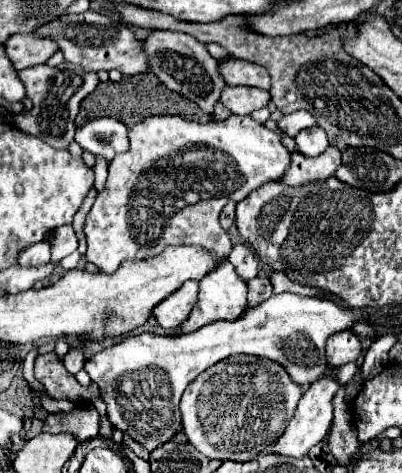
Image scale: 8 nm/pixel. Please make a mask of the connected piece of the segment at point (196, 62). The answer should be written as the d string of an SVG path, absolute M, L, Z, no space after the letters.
M151 30L147 38L143 40L143 50L147 54L149 70L157 76L159 82L163 82L173 92L183 94L185 98L197 102L205 112L213 112L213 104L219 100L219 94L225 86L225 82L219 78L217 72L217 60L211 58L205 44L191 38L183 32L171 32L171 30Z

